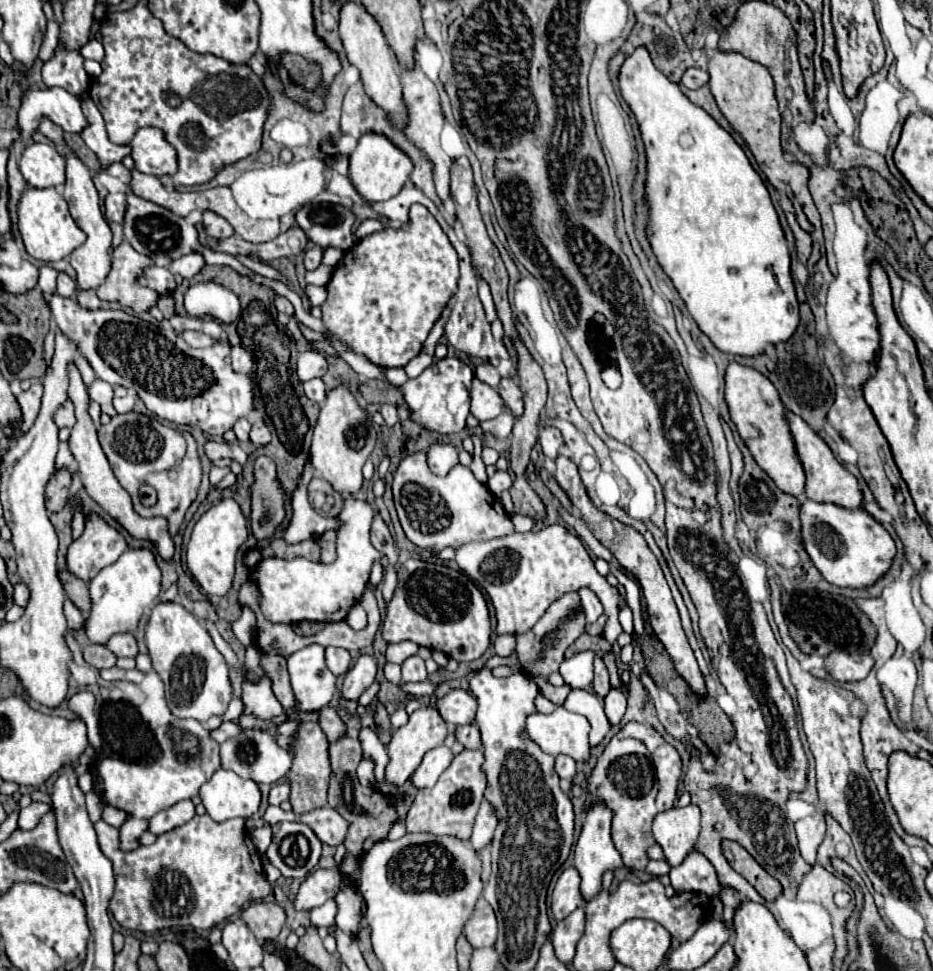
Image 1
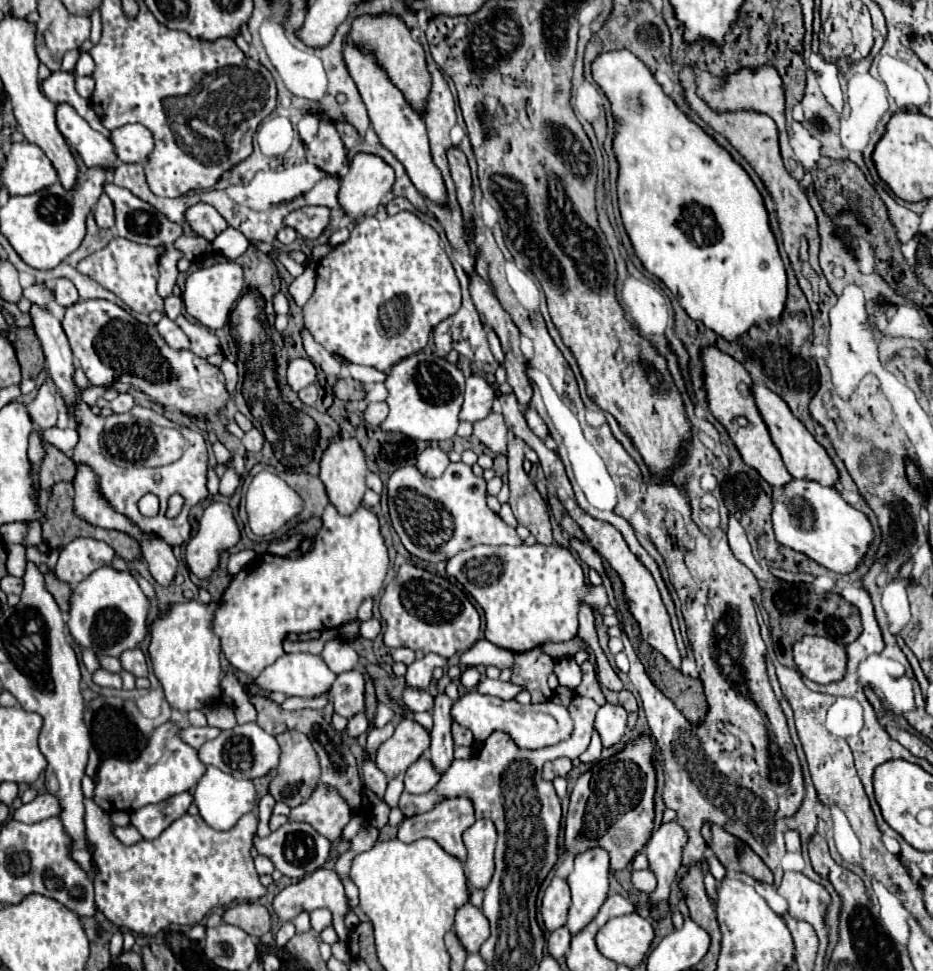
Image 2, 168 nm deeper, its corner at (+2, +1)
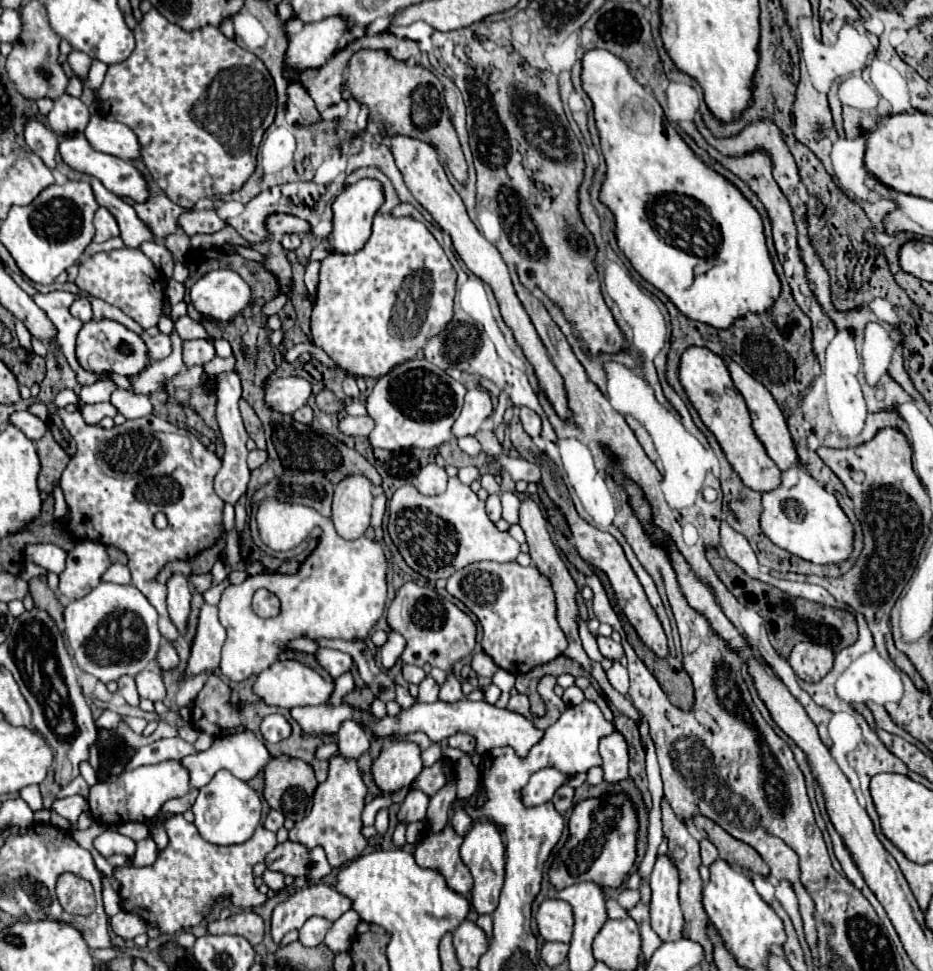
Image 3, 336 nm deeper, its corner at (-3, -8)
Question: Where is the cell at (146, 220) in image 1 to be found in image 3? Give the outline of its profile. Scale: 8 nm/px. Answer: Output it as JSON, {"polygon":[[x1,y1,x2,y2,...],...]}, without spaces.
{"polygon":[[88,177,92,189,94,189,94,197,98,201,100,207,110,209,110,213,114,215,114,219,118,221,120,227,120,237,124,239,124,243,128,247,140,247,140,243,144,241,152,241,152,233,150,229,138,219,136,211,132,205,124,203,124,199,116,197,114,193,110,193,102,181,98,181,96,177]]}

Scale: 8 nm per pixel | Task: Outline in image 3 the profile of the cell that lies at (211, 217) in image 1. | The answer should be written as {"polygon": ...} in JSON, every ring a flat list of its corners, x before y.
{"polygon":[[206,209,206,211,184,211,182,217,178,217,180,227,184,229,186,235,196,235,196,233,216,233,220,231,226,223,216,215,214,209]]}

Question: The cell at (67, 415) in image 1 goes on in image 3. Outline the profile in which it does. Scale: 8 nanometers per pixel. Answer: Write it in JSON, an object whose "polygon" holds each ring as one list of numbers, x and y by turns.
{"polygon":[[14,411,8,421,10,425,22,429,22,433,32,441,38,441,46,433,46,423,28,411]]}

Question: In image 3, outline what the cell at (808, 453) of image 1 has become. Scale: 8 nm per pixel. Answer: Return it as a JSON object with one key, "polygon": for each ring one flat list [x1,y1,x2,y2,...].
{"polygon":[[722,357,722,361,726,363,728,371,730,371,730,377,736,385,736,389,742,393,744,401,746,401,746,407,750,411,750,419,752,419,752,429,756,433,756,437,760,439,760,443,764,445,768,457,778,465,778,469,788,469,792,465,796,465,796,451,794,451,794,443,792,443,792,437,788,433,788,427,786,427,786,421,782,417,782,411,778,409,774,397,770,397,770,391,760,383,756,381,754,377,750,377,738,363,734,363,730,357]]}

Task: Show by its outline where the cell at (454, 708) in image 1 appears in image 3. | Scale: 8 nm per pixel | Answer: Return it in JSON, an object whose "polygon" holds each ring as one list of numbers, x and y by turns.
{"polygon":[[396,685,396,703,398,703,402,709,408,709,408,707,412,707,412,705,416,703,416,699,408,693,406,687]]}

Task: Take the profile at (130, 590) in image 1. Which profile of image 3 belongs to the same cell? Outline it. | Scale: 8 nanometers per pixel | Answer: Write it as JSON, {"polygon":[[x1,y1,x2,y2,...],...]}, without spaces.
{"polygon":[[100,583,86,597,70,601,64,609,64,637,74,653,76,665,98,677,102,683,118,681,122,675,138,675,154,661,162,635,158,631,158,613,134,585]]}

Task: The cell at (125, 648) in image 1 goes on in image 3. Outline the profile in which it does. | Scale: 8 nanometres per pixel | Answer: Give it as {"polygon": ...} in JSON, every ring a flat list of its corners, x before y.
{"polygon":[[142,671,136,675,138,693,142,699,150,701,164,701,166,699,166,687,162,683,162,675,156,671]]}

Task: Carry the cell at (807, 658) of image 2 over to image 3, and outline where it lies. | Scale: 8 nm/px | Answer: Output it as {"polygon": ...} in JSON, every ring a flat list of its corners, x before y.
{"polygon":[[798,643,794,645,788,661,800,679,804,679,806,683,814,683,832,669,834,653,832,649,826,649,826,645]]}

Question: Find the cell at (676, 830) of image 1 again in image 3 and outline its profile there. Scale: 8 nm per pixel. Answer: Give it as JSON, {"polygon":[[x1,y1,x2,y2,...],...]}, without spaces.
{"polygon":[[668,855,658,857,650,875,650,925,662,941,682,939,684,917,678,903,678,871]]}

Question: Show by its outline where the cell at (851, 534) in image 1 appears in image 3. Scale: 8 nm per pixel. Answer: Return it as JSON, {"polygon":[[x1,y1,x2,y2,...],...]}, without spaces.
{"polygon":[[800,467,780,471,778,489,762,493,760,529,774,545,812,563,842,563,852,551,852,525,836,497]]}

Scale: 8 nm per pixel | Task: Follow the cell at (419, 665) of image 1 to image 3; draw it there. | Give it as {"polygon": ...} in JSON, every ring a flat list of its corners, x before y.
{"polygon":[[426,675,426,679,420,683,418,701,422,701,422,703,438,701,438,683,432,679,432,675]]}

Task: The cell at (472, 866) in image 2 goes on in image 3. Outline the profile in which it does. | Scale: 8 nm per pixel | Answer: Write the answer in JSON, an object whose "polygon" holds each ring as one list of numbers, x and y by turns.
{"polygon":[[474,821,470,833,464,837,460,847,460,855,464,865,470,869,474,877,472,889,472,907,478,915,492,915,498,907,498,895,504,885,504,843,498,829,490,821]]}

